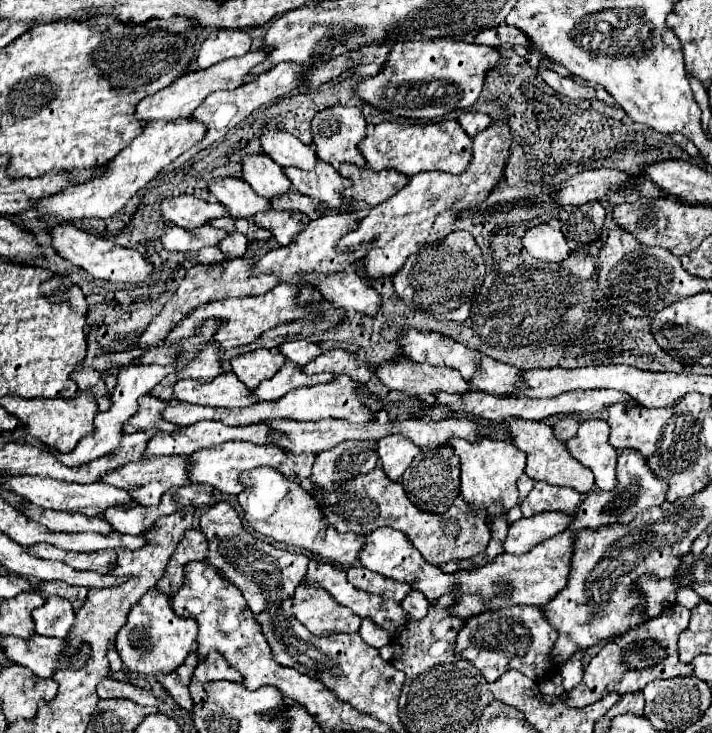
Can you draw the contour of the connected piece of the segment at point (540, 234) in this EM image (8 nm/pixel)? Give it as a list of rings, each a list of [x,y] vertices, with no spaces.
[[[538,224],[530,228],[524,234],[522,244],[534,258],[540,258],[546,262],[560,262],[570,256],[570,248],[566,244],[564,234],[552,228],[550,224]]]

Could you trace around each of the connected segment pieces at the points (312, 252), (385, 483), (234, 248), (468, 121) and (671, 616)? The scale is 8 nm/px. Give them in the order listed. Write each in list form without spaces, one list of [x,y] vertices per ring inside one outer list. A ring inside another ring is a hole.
[[[328,210],[324,216],[312,220],[288,246],[284,248],[274,248],[270,250],[260,262],[256,264],[256,270],[260,272],[270,272],[280,276],[280,282],[302,282],[302,274],[314,272],[316,268],[324,268],[324,274],[330,272],[340,272],[352,266],[354,262],[362,260],[366,256],[366,248],[360,250],[338,250],[338,242],[342,236],[348,232],[356,230],[360,224],[358,216],[350,216],[350,210]]]
[[[376,466],[364,476],[356,476],[346,482],[336,482],[332,492],[322,492],[314,496],[320,512],[324,514],[324,522],[334,526],[338,532],[354,532],[354,534],[368,534],[380,526],[390,526],[400,530],[408,536],[412,546],[424,554],[424,558],[440,566],[448,560],[464,560],[472,558],[486,550],[490,542],[490,528],[486,522],[486,510],[480,506],[468,506],[468,502],[458,496],[450,506],[448,514],[436,516],[418,510],[406,496],[404,486],[400,482],[392,482],[382,466]],[[370,516],[376,516],[370,520]]]
[[[230,232],[220,244],[220,250],[224,252],[224,256],[234,258],[234,256],[244,256],[248,250],[248,238],[244,238],[244,234],[240,232]]]
[[[466,110],[466,112],[460,114],[458,122],[460,122],[460,126],[466,130],[466,134],[474,138],[478,132],[482,132],[484,128],[490,126],[492,118],[490,118],[488,114],[480,114],[480,112],[470,112],[470,110]]]
[[[676,604],[668,610],[664,610],[664,614],[656,616],[656,618],[648,618],[642,626],[628,630],[622,636],[616,636],[584,668],[582,684],[574,686],[572,690],[568,690],[560,696],[562,702],[570,708],[586,708],[610,692],[624,696],[628,692],[642,690],[652,680],[690,676],[692,666],[680,662],[680,658],[678,658],[678,636],[682,634],[682,630],[688,628],[688,622],[690,622],[690,610]]]

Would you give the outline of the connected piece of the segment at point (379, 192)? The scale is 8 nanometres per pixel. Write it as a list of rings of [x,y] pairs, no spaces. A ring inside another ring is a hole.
[[[340,164],[338,172],[352,180],[352,186],[344,190],[344,196],[348,200],[362,200],[370,206],[376,206],[384,202],[386,198],[394,196],[398,190],[402,190],[408,182],[408,178],[396,170],[382,170],[382,172],[370,172],[366,168],[358,168],[354,164]]]

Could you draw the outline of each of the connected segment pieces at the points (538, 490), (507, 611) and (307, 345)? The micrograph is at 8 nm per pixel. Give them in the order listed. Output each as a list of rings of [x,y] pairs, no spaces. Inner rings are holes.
[[[536,482],[522,502],[522,510],[570,510],[576,512],[580,494],[572,488]]]
[[[516,604],[472,616],[456,638],[456,654],[470,660],[488,682],[498,680],[508,670],[520,670],[528,678],[540,680],[552,672],[552,646],[556,638],[556,628],[544,618],[544,610]]]
[[[308,340],[284,342],[278,350],[280,350],[280,354],[282,354],[286,360],[290,360],[290,362],[294,362],[294,364],[298,364],[298,366],[306,366],[308,362],[312,362],[312,358],[320,356],[320,352],[322,352],[316,344],[312,344],[312,342],[308,342]]]

